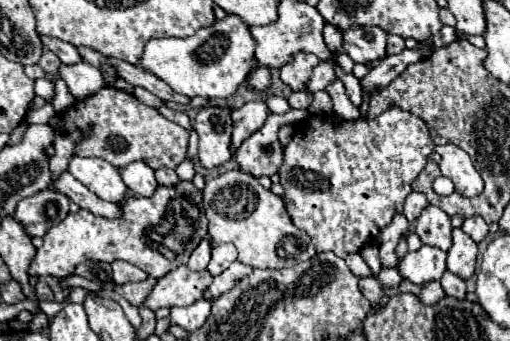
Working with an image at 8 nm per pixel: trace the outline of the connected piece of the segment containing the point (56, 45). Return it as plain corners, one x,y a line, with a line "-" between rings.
42,36
42,44
48,50
52,50
62,60
62,64
76,64
76,62
82,60
78,50
72,44
68,44
68,42
62,42
62,40
52,38
52,36

